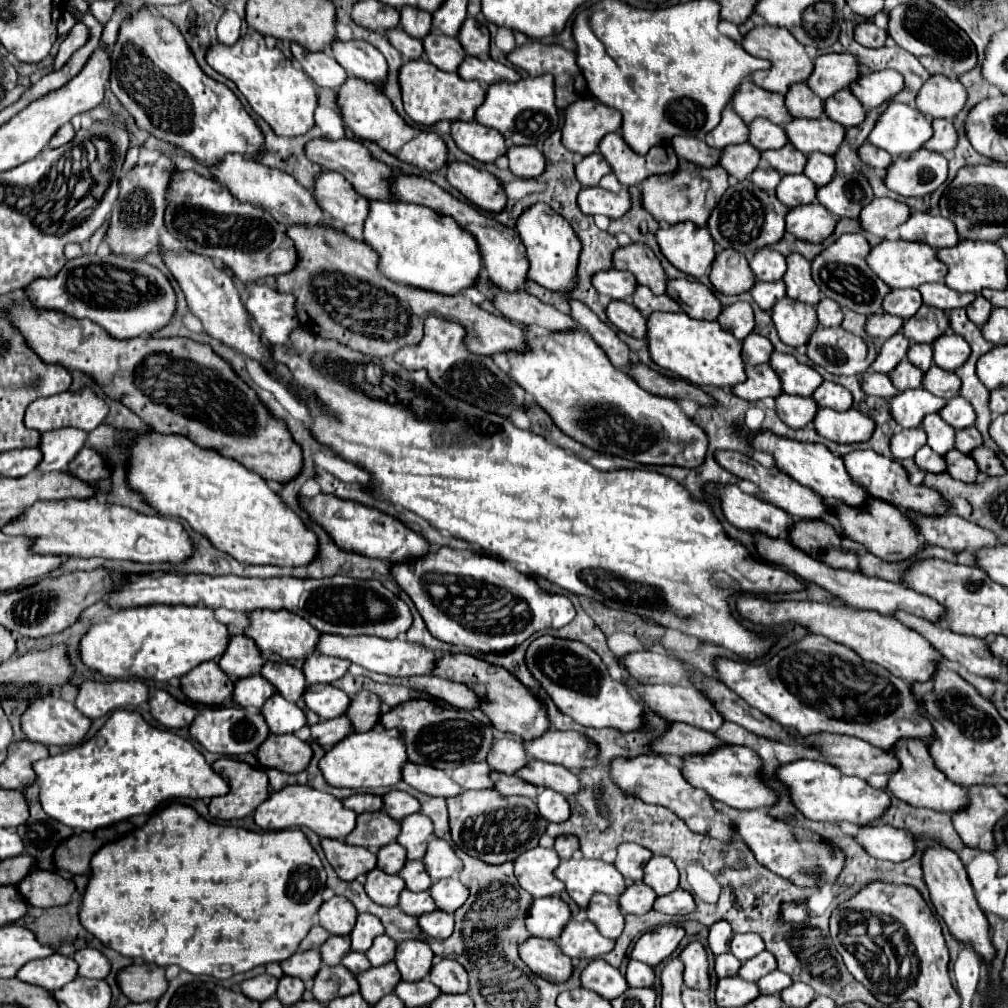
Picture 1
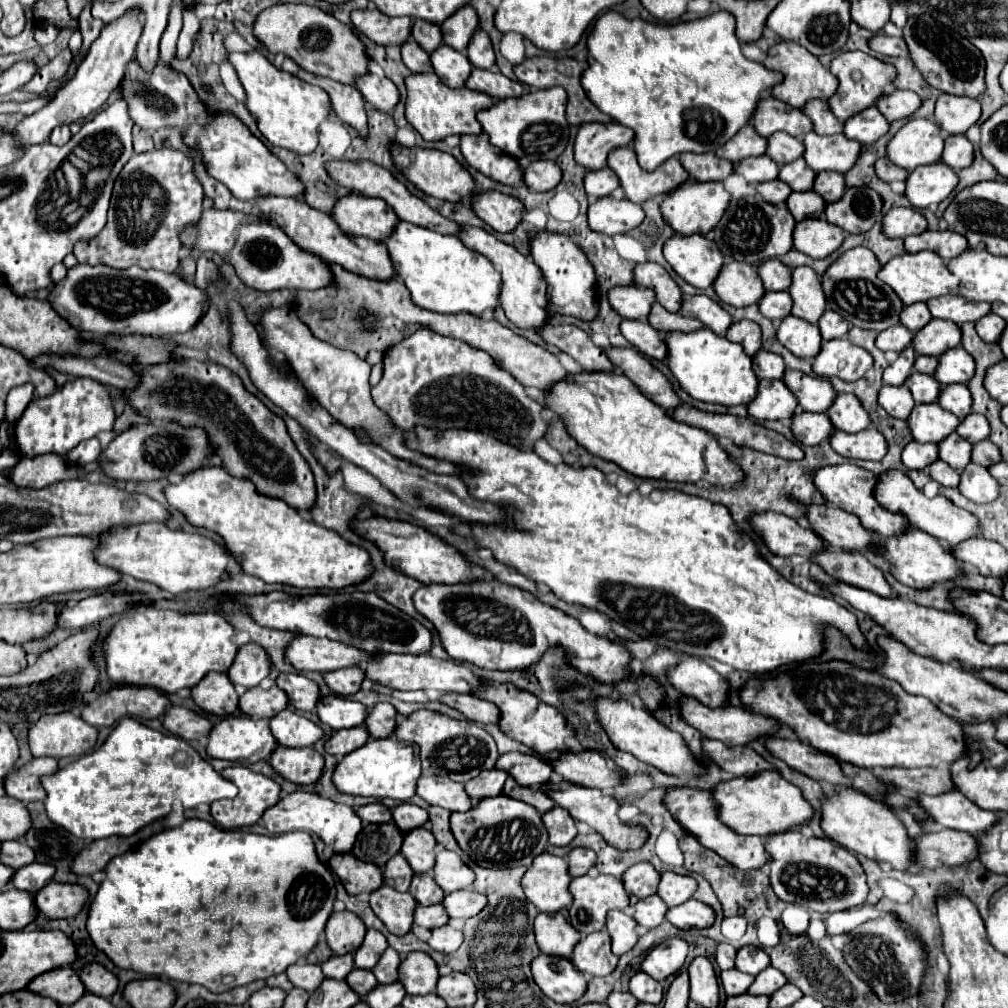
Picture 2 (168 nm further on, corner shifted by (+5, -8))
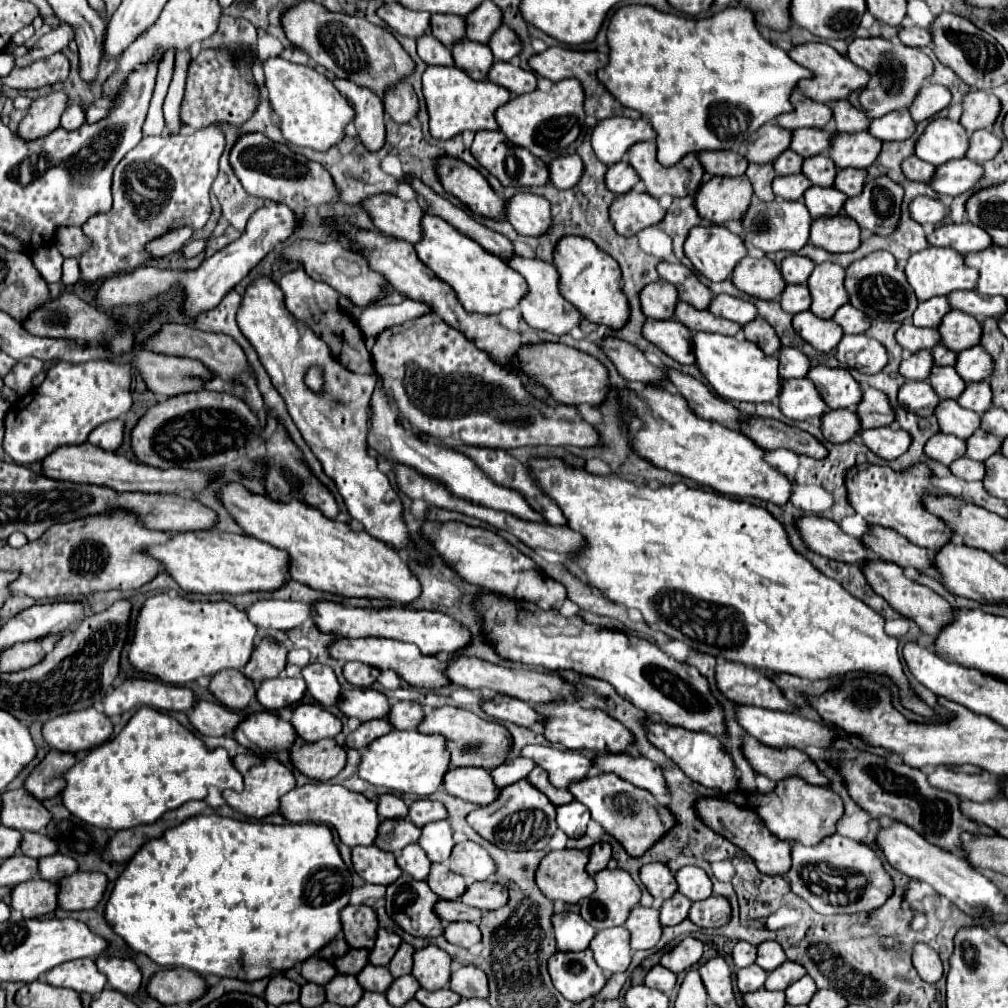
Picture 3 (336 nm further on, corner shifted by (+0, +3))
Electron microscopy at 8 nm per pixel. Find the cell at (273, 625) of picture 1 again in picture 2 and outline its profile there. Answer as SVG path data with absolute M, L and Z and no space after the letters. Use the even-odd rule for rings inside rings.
M297 635L297 639L289 643L289 651L285 651L285 659L297 671L319 671L319 673L351 665L363 665L369 657L371 655L361 649L311 635Z

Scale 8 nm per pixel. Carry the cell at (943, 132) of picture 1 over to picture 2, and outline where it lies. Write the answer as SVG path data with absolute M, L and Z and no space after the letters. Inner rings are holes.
M947 135L941 161L955 171L969 167L973 161L973 145L967 141L965 135Z

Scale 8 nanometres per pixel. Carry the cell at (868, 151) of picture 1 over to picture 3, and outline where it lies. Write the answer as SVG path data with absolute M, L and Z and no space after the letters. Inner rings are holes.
M910 156L908 160L902 162L902 170L904 174L910 178L910 180L918 180L918 182L930 182L934 172L936 172L936 166L932 164L926 164L924 160L920 160L918 156Z

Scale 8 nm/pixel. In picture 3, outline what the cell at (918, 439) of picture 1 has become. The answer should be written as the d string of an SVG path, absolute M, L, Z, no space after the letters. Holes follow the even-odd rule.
M936 434L926 442L924 452L926 452L928 458L950 466L950 462L964 456L966 442L956 438L956 436L950 436L950 434Z

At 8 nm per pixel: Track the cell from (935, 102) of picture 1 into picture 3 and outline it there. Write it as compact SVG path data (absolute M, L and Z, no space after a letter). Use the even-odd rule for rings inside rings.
M974 88L966 94L962 106L964 106L964 112L962 112L960 124L970 134L982 128L992 128L1002 110L1000 100L992 92L974 90Z

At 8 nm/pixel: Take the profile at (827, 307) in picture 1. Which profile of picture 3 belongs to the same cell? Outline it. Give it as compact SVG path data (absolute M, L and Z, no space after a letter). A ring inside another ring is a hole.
M850 304L842 306L832 320L842 326L844 334L864 334L870 328L870 318Z

